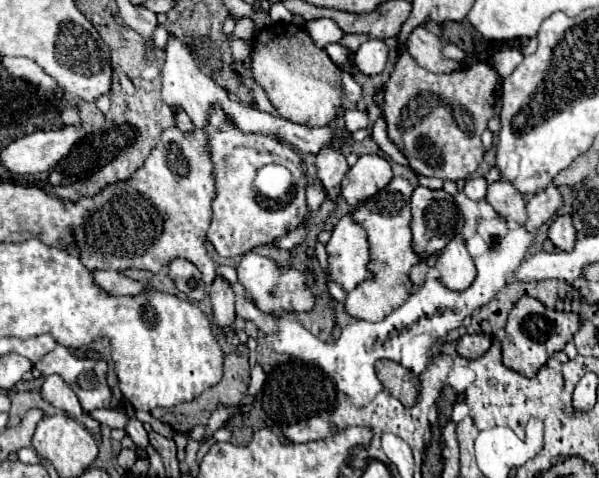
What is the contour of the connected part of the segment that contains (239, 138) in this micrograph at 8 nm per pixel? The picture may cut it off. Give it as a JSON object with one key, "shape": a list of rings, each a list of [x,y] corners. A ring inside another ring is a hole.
{"shape":[[[220,107],[210,111],[210,123],[206,127],[210,145],[212,145],[212,161],[214,161],[214,177],[216,177],[216,199],[212,203],[214,219],[208,229],[208,241],[216,247],[222,257],[236,257],[244,255],[254,247],[268,245],[274,239],[284,237],[288,231],[296,229],[304,217],[308,215],[306,207],[306,167],[300,155],[286,143],[280,143],[266,135],[256,133],[240,133],[234,123],[226,119]],[[268,163],[278,163],[286,167],[292,177],[294,185],[282,199],[268,199],[258,195],[252,189],[256,171]]]}

